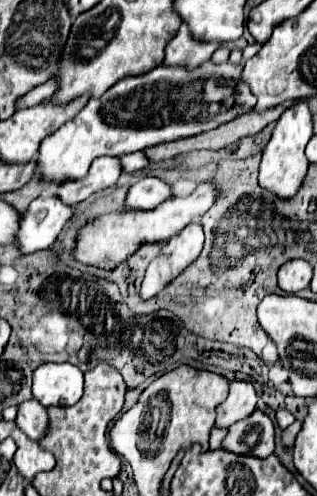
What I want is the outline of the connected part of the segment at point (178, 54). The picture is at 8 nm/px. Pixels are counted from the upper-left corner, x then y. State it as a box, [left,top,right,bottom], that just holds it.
[162,23,218,69]

